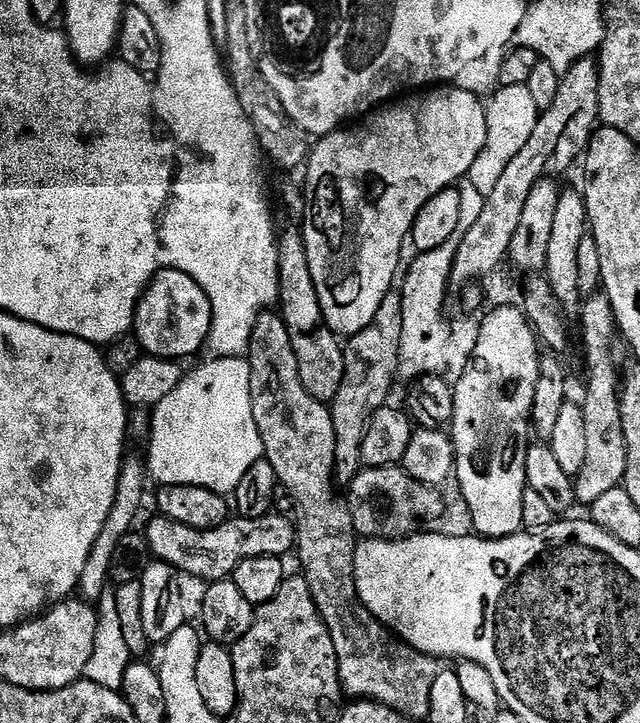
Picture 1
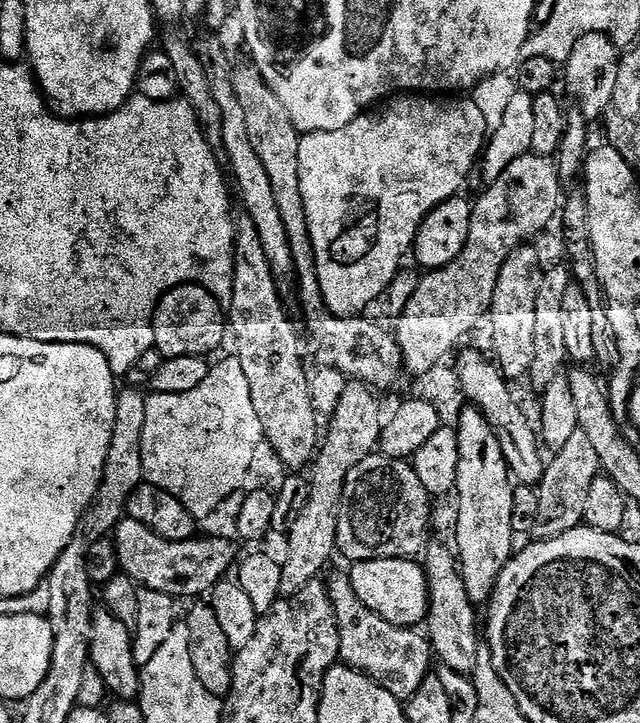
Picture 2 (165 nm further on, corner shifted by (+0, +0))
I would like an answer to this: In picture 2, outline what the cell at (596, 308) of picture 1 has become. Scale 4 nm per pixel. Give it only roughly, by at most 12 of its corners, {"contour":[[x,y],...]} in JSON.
{"contour":[[590,438],[555,453],[538,486],[538,528],[560,536],[584,524],[602,469]]}

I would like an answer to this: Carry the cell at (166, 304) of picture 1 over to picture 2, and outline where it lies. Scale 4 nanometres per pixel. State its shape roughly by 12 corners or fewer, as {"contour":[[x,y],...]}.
{"contour":[[181,284],[157,309],[155,351],[211,357],[224,340],[221,301]]}

